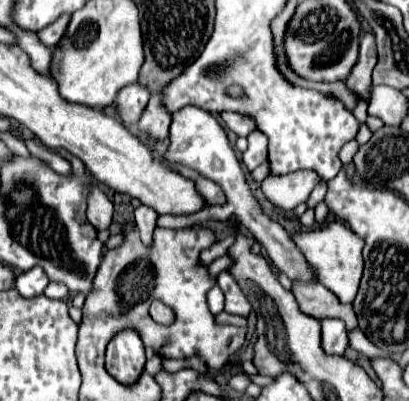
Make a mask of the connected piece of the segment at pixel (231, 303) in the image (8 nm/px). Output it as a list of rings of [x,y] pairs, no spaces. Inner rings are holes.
[[[221,272],[217,278],[223,294],[225,294],[225,312],[229,314],[239,314],[239,316],[249,316],[251,304],[241,292],[237,280],[229,272]]]

